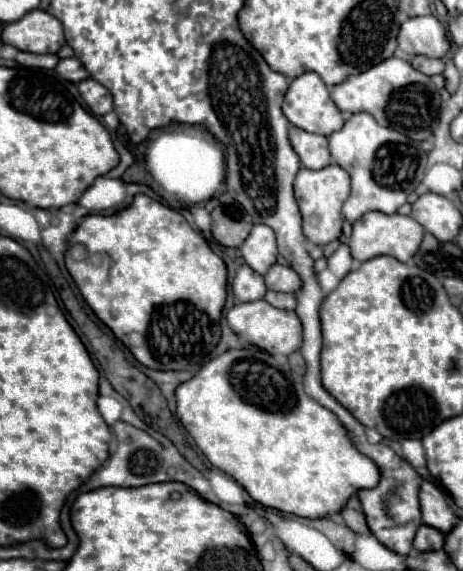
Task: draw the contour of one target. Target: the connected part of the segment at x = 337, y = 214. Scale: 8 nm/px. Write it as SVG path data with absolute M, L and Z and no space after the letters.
M336 163L326 165L324 169L312 171L312 169L300 169L294 181L294 193L296 201L304 219L304 235L308 241L316 245L326 245L340 237L342 233L342 203L350 195L350 175L346 169L342 169Z

